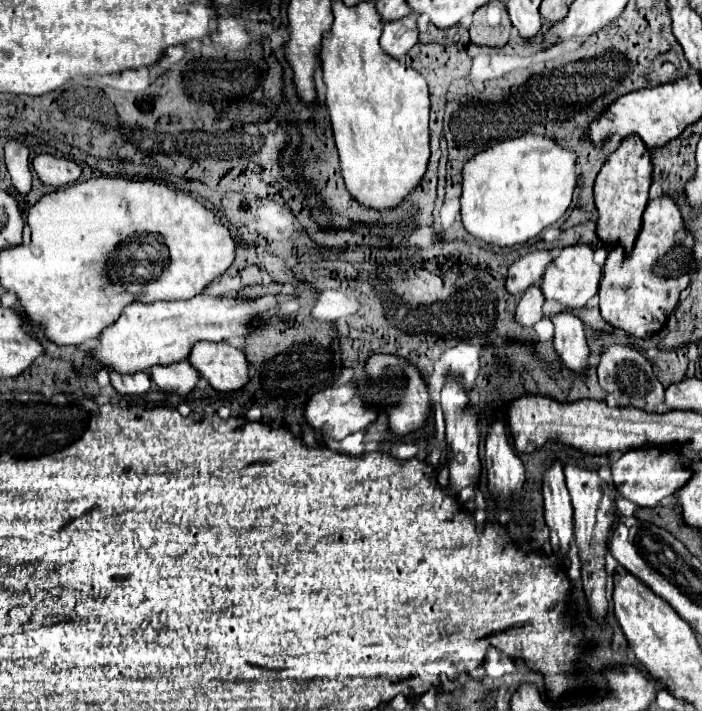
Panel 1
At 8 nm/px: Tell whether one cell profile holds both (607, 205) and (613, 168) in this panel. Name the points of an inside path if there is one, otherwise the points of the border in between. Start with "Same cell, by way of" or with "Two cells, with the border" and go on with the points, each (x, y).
Same cell, by way of (608, 187)

